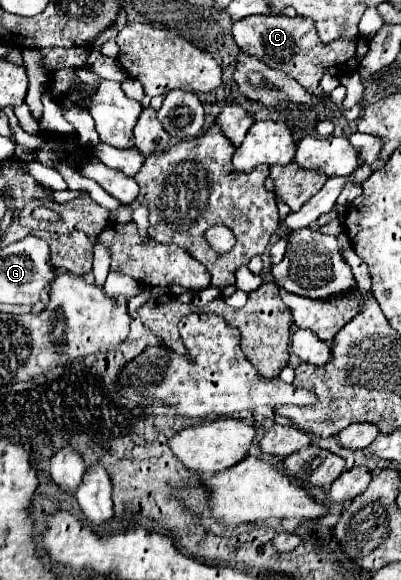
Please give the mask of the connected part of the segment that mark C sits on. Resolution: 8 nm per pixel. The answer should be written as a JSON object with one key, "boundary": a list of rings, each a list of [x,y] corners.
{"boundary":[[[246,16],[232,26],[232,36],[242,52],[256,56],[266,66],[274,66],[294,78],[300,86],[304,86],[310,94],[318,90],[318,82],[324,72],[334,72],[342,66],[342,74],[350,74],[360,66],[360,60],[366,56],[366,38],[358,36],[358,40],[338,38],[330,44],[324,44],[314,28],[314,22],[304,16],[288,18],[288,16]]]}

